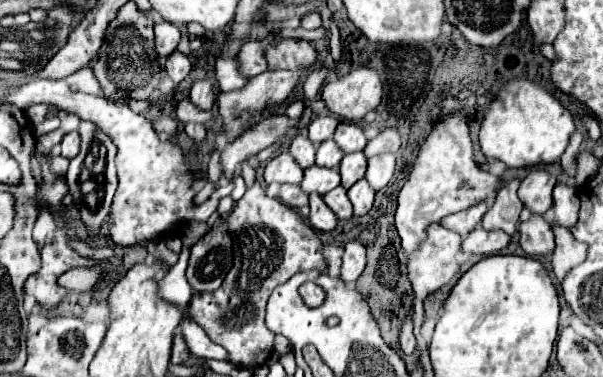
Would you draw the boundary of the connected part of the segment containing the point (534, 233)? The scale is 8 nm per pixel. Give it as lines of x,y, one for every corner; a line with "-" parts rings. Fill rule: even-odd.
538,214
520,224
520,248
528,256
550,256
554,252
552,226

